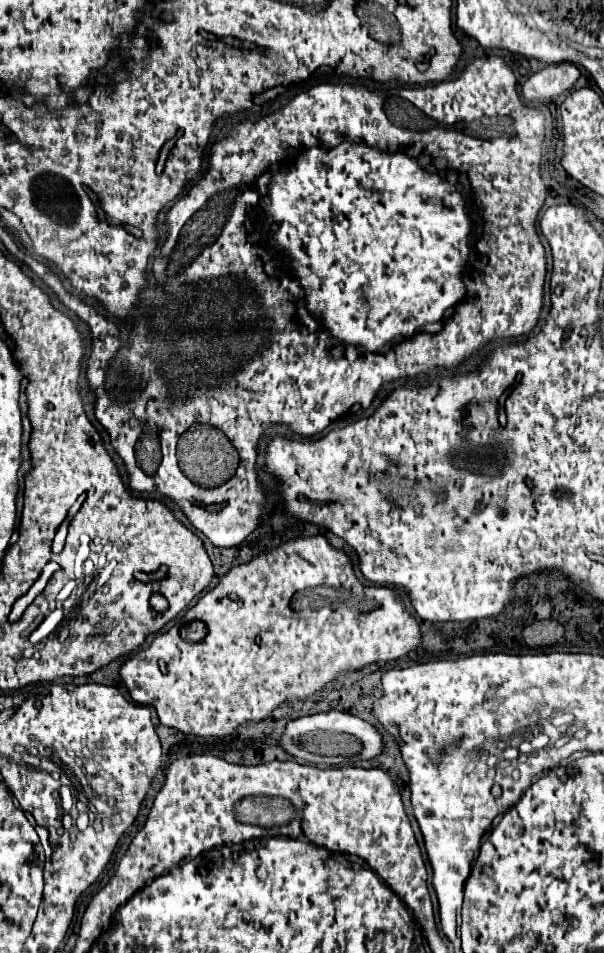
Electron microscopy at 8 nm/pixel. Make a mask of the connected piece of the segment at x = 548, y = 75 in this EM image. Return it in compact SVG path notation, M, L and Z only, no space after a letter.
M572 63L546 65L522 85L522 95L526 101L556 99L558 95L570 91L578 81L578 77L580 77L580 71Z

